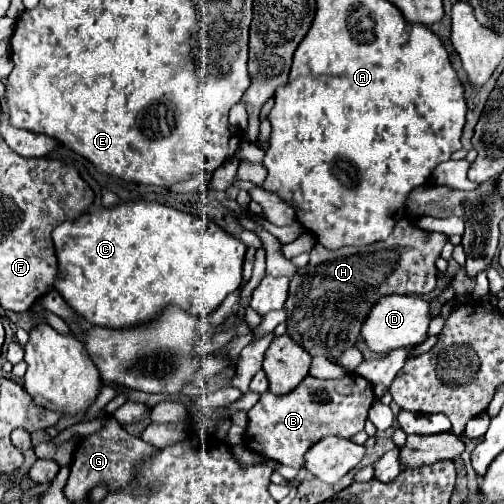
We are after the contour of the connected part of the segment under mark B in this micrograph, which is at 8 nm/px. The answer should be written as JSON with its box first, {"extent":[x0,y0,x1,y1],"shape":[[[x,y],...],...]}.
{"extent":[244,374,376,470],"shape":[[[348,374],[340,380],[306,376],[292,392],[284,396],[276,396],[272,392],[264,392],[260,396],[260,400],[248,412],[244,444],[256,454],[300,470],[304,468],[304,454],[310,450],[310,446],[314,446],[314,442],[326,436],[352,438],[356,432],[364,430],[364,422],[374,400],[376,396],[372,384],[358,374]]]}

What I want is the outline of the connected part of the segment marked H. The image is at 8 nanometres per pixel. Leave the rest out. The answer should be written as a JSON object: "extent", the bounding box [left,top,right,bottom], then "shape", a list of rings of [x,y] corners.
{"extent":[286,220,448,360],"shape":[[[410,220],[398,222],[394,226],[392,234],[382,240],[374,242],[370,246],[354,248],[338,248],[338,250],[326,250],[322,244],[316,244],[310,252],[310,262],[304,268],[298,268],[294,278],[290,280],[290,296],[286,300],[286,328],[288,336],[294,338],[310,356],[324,356],[338,360],[346,348],[354,346],[360,338],[362,322],[366,320],[366,314],[374,308],[374,302],[382,298],[384,294],[430,294],[436,286],[436,260],[442,254],[444,244],[448,242],[446,234],[438,232],[426,232],[418,226],[414,226]]]}

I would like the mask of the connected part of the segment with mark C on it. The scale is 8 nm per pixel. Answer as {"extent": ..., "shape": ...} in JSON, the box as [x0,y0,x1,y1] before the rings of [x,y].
{"extent":[52,200,248,328],"shape":[[[144,200],[122,202],[100,212],[82,214],[74,222],[62,222],[54,228],[52,240],[60,268],[56,290],[74,310],[78,310],[82,318],[106,328],[144,324],[170,304],[206,318],[228,294],[240,288],[242,262],[248,250],[240,238],[228,234],[214,222],[206,222],[194,214]]]}

